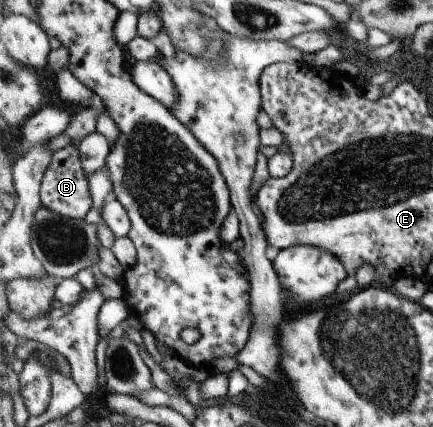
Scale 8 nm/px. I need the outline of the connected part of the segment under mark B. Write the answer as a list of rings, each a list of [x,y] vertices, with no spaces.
[[[69,144],[54,152],[42,182],[42,205],[69,218],[82,219],[94,206],[89,175],[85,172],[82,155],[76,145]]]

